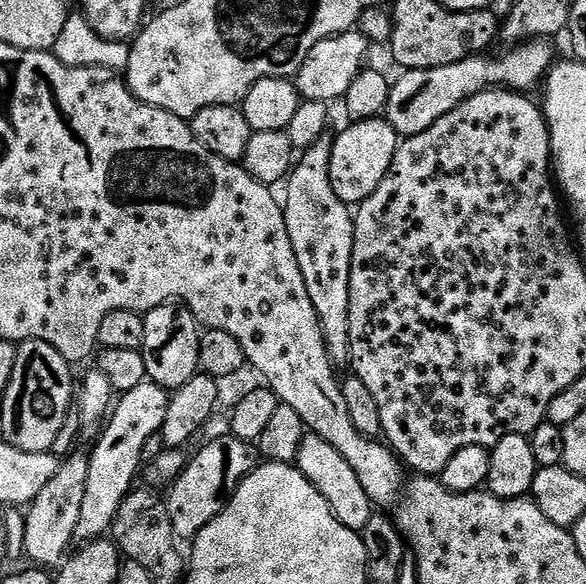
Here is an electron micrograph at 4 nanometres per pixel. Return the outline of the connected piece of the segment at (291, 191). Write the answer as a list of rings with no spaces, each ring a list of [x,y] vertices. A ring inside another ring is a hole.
[[[324,133],[298,155],[285,179],[287,199],[281,205],[285,228],[289,228],[289,244],[297,256],[305,288],[317,312],[323,339],[332,363],[346,363],[351,356],[349,344],[349,276],[353,268],[353,236],[355,220],[348,203],[342,202],[333,192],[329,176],[329,160],[333,152],[334,137]]]

